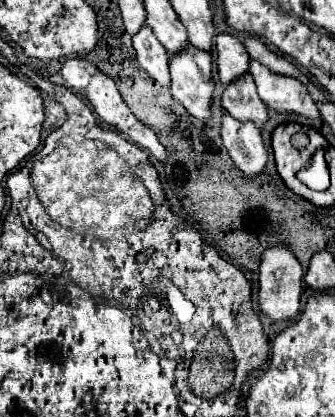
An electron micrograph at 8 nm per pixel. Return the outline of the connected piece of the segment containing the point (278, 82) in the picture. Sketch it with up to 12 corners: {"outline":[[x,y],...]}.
{"outline":[[251,61],[259,97],[277,113],[319,119],[301,81]]}

